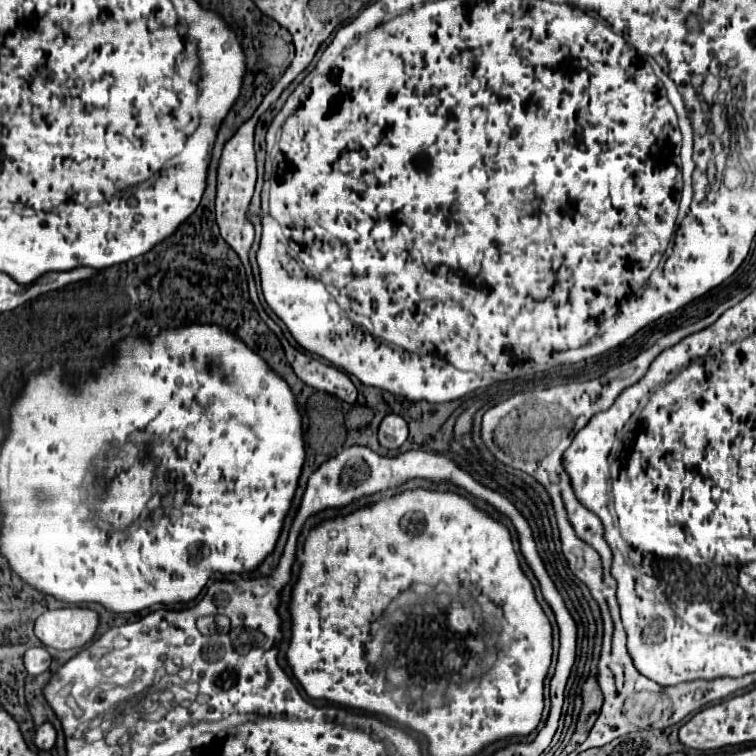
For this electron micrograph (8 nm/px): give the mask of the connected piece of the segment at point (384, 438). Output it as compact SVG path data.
M397 414L385 416L379 426L379 444L387 450L397 450L403 446L405 440L407 440L407 422Z

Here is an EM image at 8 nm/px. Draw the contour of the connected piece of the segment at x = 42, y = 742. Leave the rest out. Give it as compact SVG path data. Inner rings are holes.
M47 722L47 724L43 724L43 726L37 730L33 742L35 742L35 746L37 746L39 750L51 750L53 744L55 744L55 738L57 738L55 728Z

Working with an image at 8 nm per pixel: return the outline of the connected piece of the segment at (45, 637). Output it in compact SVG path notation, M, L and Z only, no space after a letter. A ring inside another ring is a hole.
M59 608L41 614L35 622L35 636L47 648L83 648L97 630L97 614L89 608Z

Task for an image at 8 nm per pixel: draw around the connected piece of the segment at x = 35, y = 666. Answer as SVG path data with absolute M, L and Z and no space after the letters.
M31 648L25 652L25 670L31 676L39 676L43 674L51 664L51 656L45 648Z

